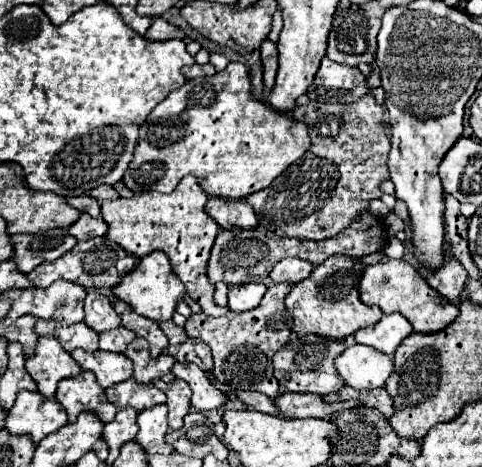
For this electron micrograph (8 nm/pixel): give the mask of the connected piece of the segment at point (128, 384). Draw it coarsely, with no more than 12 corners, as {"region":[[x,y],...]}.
{"region":[[127,379],[107,389],[107,401],[137,411],[165,403],[151,383]]}

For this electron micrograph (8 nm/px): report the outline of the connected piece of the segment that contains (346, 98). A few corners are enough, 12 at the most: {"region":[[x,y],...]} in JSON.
{"region":[[323,57],[311,101],[355,103],[371,87],[357,67]]}

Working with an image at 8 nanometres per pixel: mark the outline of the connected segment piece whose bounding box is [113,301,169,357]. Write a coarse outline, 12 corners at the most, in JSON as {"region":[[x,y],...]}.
{"region":[[121,301],[113,307],[121,325],[145,337],[151,357],[169,345],[159,323],[137,315]]}

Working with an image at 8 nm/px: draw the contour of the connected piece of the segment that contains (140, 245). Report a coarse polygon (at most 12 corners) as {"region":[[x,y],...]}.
{"region":[[195,175],[173,193],[101,201],[107,239],[135,257],[167,253],[205,315],[219,225]]}

